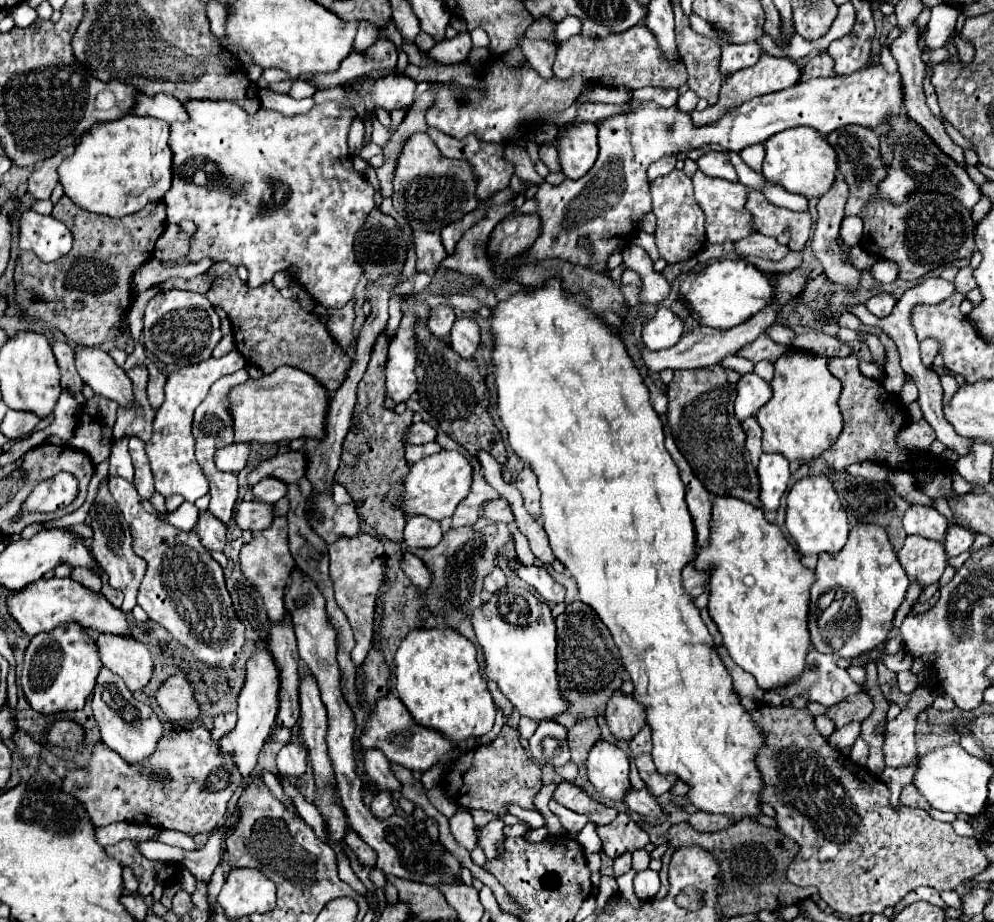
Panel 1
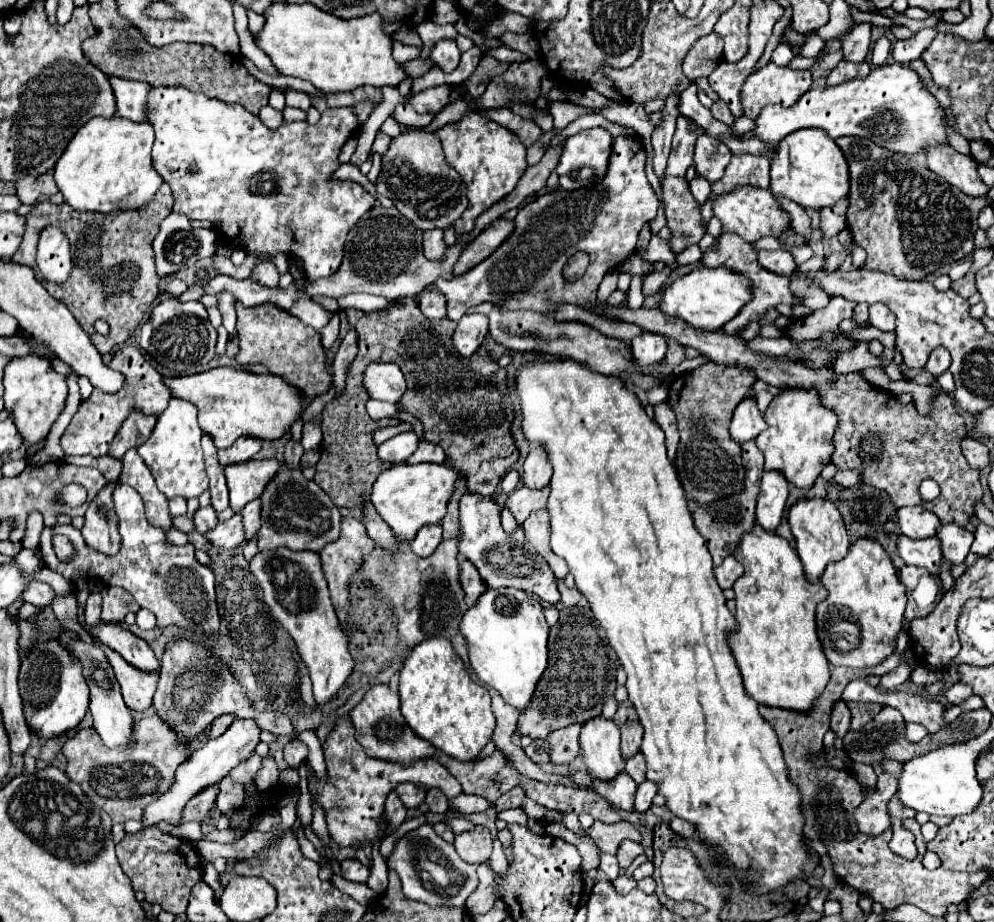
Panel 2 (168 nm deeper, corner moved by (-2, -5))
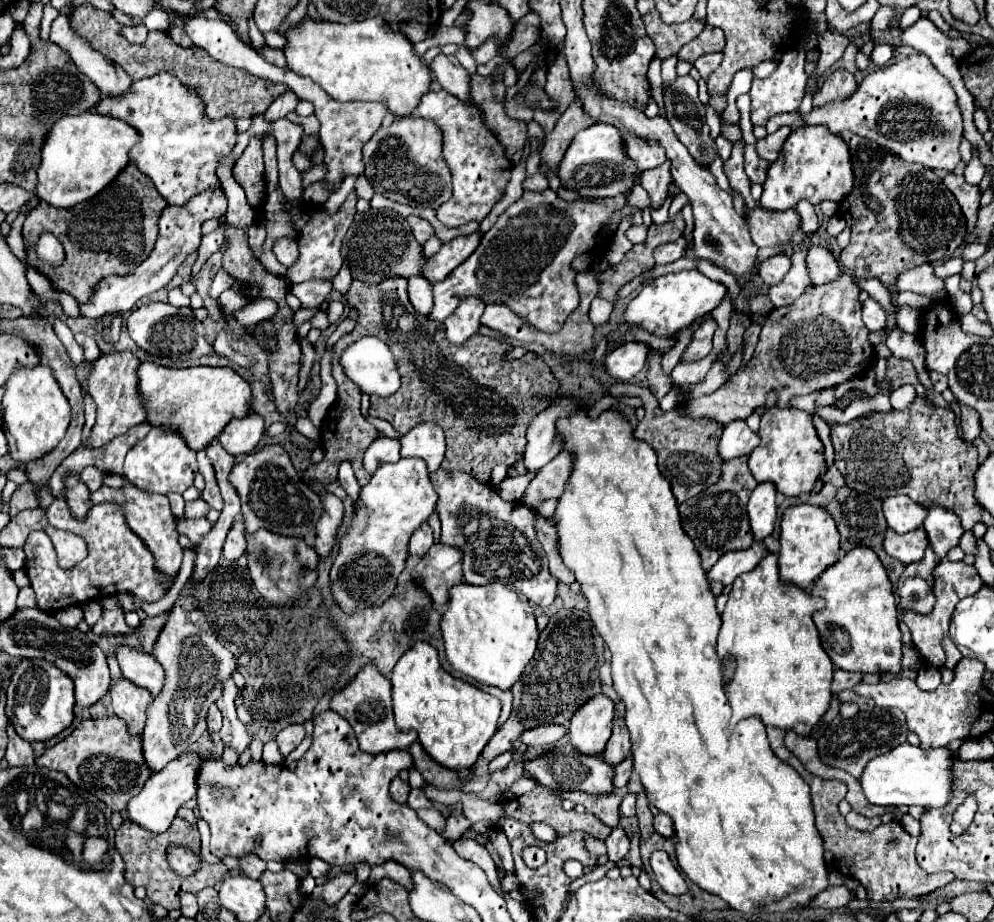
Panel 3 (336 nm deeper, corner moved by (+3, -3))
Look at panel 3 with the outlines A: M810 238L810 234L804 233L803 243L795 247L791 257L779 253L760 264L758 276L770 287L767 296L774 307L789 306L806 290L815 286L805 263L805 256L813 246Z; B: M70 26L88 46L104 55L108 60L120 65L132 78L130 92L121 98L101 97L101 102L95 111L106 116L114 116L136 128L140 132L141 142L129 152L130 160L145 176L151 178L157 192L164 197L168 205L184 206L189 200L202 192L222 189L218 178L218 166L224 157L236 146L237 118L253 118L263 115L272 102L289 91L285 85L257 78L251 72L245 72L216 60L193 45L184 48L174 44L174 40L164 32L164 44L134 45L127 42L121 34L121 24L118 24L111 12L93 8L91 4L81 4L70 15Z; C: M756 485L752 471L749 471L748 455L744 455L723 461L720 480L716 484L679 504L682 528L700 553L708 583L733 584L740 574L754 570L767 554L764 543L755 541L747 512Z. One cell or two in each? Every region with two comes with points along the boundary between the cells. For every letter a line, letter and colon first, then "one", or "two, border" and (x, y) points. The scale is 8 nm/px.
A: two, border (791, 257), (787, 272), (777, 283), (769, 286)
B: two, border (133, 81), (156, 73), (172, 73), (193, 87), (211, 119), (228, 114), (237, 117)
C: two, border (754, 541), (743, 549), (725, 552), (705, 571)

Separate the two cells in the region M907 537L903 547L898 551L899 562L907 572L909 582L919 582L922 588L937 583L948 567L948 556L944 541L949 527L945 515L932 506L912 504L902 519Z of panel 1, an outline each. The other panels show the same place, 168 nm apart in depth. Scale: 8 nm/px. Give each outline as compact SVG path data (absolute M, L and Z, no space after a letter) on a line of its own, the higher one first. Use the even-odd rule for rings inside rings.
M912 504L905 512L902 524L908 535L919 535L941 544L944 544L949 527L945 515L932 506L922 504Z
M907 535L898 557L909 582L919 582L922 588L937 583L948 567L944 544L919 535Z

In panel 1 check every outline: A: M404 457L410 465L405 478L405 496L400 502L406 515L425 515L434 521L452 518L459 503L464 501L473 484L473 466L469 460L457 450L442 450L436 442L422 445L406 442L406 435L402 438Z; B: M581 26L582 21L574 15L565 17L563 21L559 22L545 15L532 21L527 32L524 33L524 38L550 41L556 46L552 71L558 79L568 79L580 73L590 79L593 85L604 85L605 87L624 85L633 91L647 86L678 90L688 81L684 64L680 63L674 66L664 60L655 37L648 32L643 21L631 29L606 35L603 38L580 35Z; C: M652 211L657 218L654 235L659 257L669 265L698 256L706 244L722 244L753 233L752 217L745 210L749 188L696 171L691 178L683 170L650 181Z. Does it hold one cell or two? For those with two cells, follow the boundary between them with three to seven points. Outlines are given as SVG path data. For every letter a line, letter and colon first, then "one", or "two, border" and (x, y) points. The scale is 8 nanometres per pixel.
A: two, border (441, 449), (439, 452), (425, 456), (410, 466)
B: two, border (557, 22), (552, 33), (556, 40), (563, 40), (574, 34), (579, 34)
C: two, border (691, 178), (694, 199), (705, 218), (705, 238), (708, 243)

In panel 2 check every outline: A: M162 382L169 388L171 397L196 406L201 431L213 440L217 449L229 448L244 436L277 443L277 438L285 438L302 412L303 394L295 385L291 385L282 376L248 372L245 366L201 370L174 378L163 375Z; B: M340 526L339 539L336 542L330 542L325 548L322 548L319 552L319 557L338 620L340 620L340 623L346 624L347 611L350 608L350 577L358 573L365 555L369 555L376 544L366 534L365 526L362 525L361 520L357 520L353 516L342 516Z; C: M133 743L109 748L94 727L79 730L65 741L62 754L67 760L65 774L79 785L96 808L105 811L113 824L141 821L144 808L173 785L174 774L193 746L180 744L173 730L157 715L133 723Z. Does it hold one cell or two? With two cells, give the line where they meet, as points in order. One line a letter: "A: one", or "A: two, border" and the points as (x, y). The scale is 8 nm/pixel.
A: one
B: one
C: one

